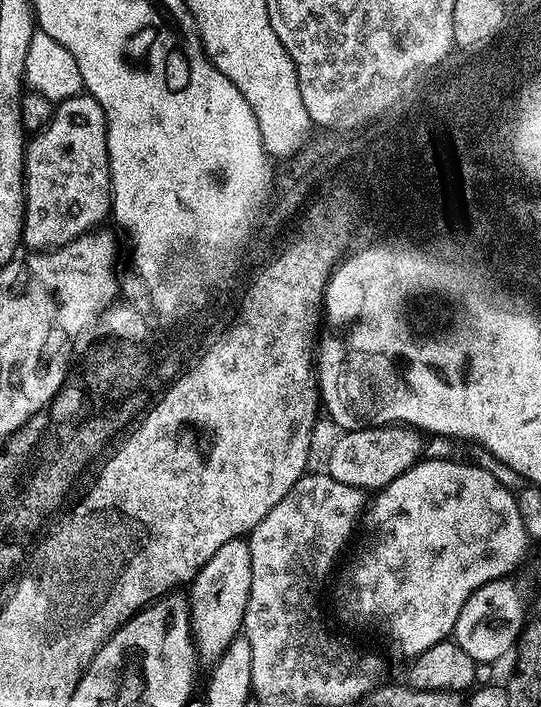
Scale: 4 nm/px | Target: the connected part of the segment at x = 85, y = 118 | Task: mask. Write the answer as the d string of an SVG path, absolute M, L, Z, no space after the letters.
M81 94L55 105L52 121L39 134L33 135L26 144L24 157L23 247L28 250L51 250L69 244L83 232L95 229L103 216L112 211L112 175L108 161L108 127L102 106L93 96Z

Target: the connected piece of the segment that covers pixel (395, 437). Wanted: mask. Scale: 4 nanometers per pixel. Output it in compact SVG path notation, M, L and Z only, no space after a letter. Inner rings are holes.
M385 426L383 428L359 428L356 432L344 432L336 445L328 452L327 475L346 486L379 490L394 478L410 470L421 459L425 437L411 426Z

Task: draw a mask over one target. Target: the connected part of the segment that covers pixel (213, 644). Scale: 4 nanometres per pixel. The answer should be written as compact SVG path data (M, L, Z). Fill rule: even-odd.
M247 539L231 540L226 542L226 546L218 546L218 554L202 566L190 585L190 631L201 661L218 661L236 637L241 635L251 589L252 559Z

